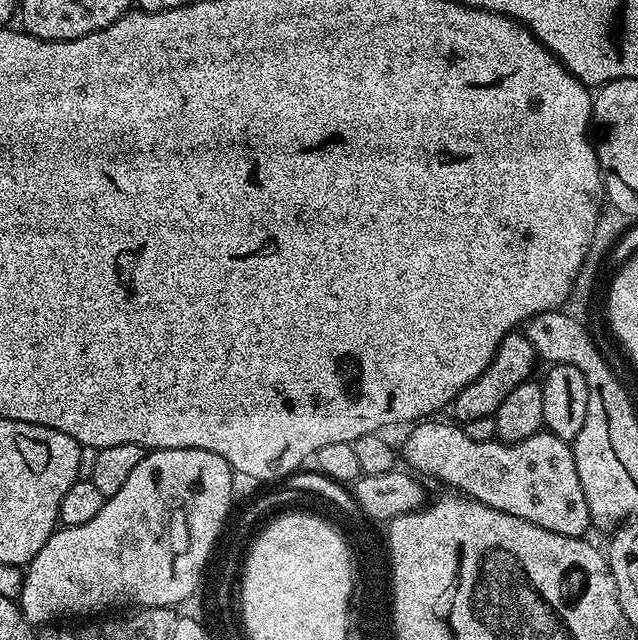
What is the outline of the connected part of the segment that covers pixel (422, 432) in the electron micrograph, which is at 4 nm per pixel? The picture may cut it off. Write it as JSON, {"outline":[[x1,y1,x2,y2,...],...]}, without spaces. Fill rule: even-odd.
{"outline":[[428,418,417,423,404,440,402,460,409,464,405,465,413,473,421,477,433,476,457,493,494,510,514,514,514,518,522,518,554,534,583,537,587,533,584,531,589,531,592,519,586,506,586,494,582,494,582,482,578,482,578,466,574,466,569,441,541,430,525,440,505,442,497,438,474,442,461,425,439,424,438,421]]}

